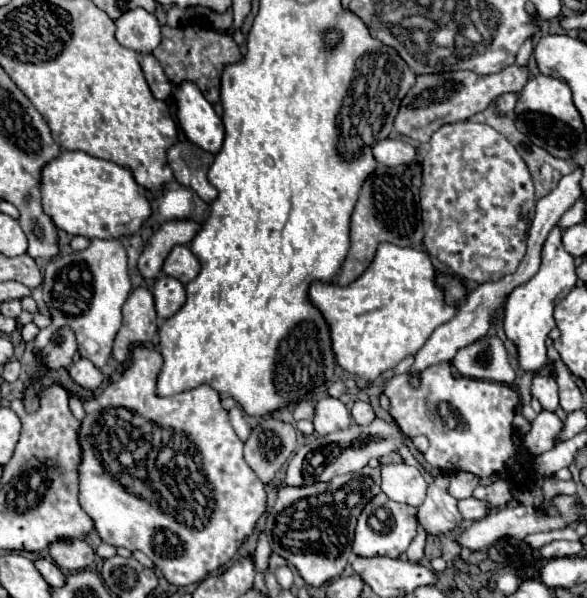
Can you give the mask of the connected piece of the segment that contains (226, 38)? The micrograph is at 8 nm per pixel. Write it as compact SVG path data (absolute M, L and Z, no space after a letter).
M164 25L162 43L158 45L158 49L152 51L152 55L160 61L170 83L178 85L184 79L194 81L210 103L220 101L220 73L224 65L230 65L242 59L240 47L236 45L230 33L218 33L214 29L206 29L200 25L186 25L186 27Z

